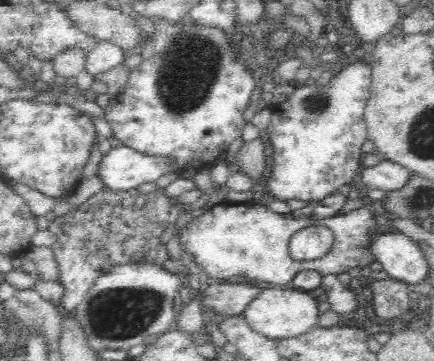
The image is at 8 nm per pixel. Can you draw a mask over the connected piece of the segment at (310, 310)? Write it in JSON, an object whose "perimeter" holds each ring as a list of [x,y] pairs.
{"perimeter":[[[267,286],[244,310],[251,328],[270,339],[278,341],[311,332],[321,322],[320,301],[309,291],[288,286]]]}

